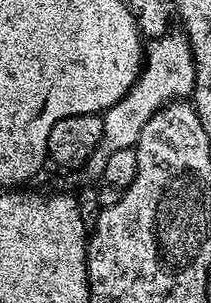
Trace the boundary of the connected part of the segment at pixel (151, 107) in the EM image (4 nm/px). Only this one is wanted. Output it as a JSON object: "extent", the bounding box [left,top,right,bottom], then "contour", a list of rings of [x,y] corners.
{"extent":[85,30,194,184],"contour":[[[172,30],[159,38],[151,39],[145,45],[143,68],[137,81],[120,101],[103,113],[104,130],[101,132],[96,152],[92,152],[92,156],[86,161],[85,181],[90,184],[97,183],[102,177],[104,164],[108,164],[109,157],[118,151],[133,149],[137,145],[144,124],[155,112],[169,102],[189,97],[194,91],[194,86],[194,57],[191,55],[190,42],[185,33]]]}

